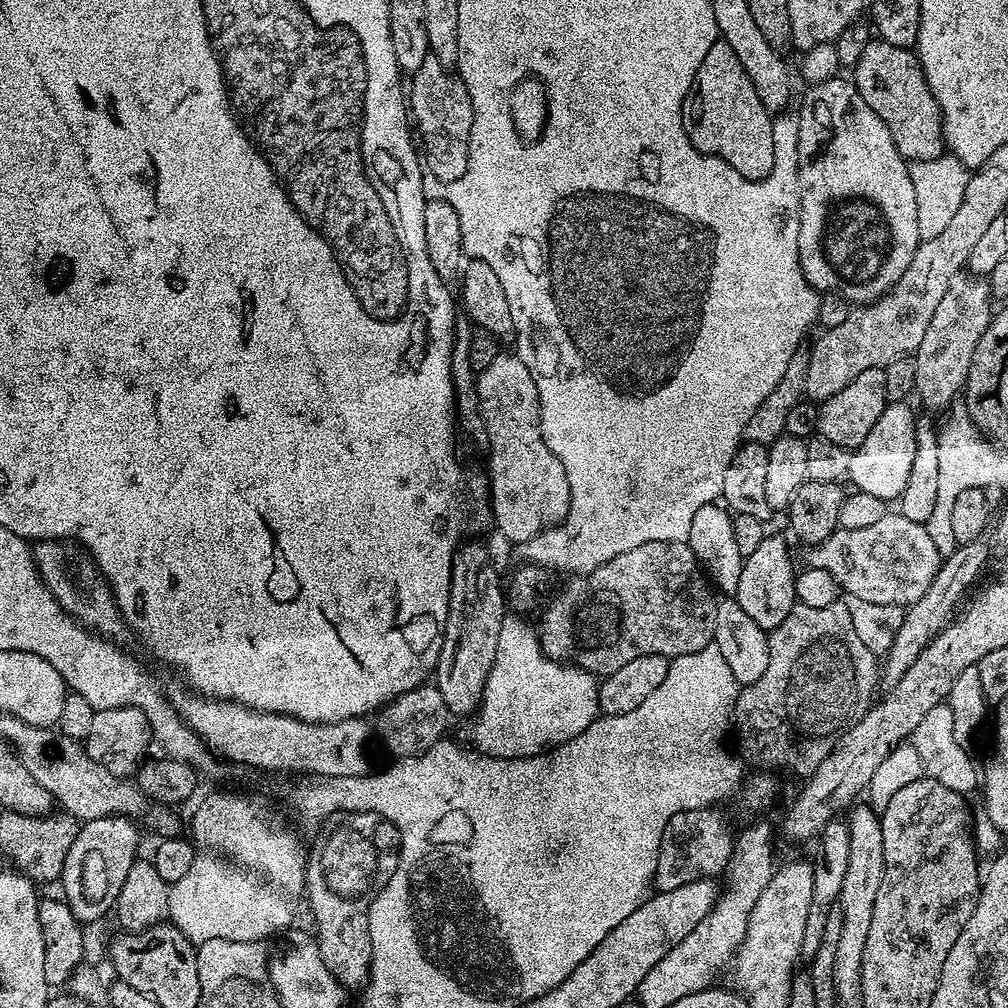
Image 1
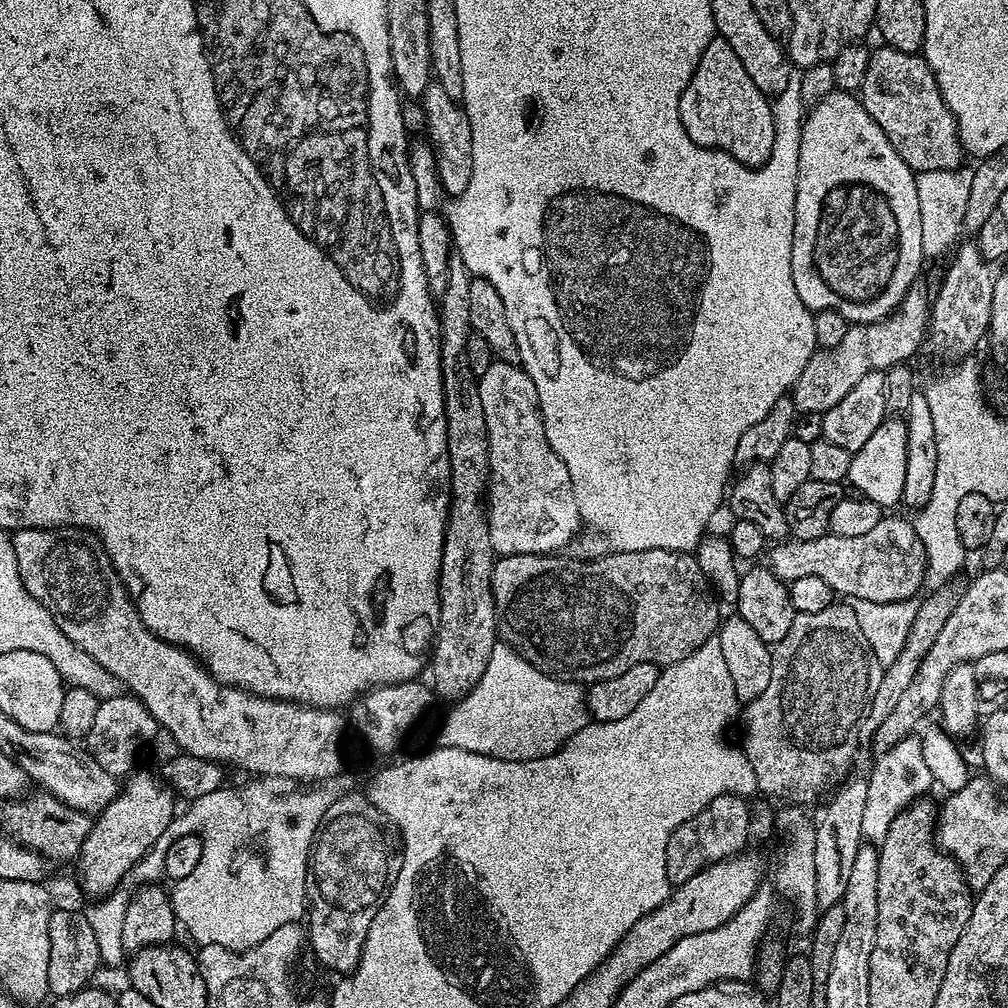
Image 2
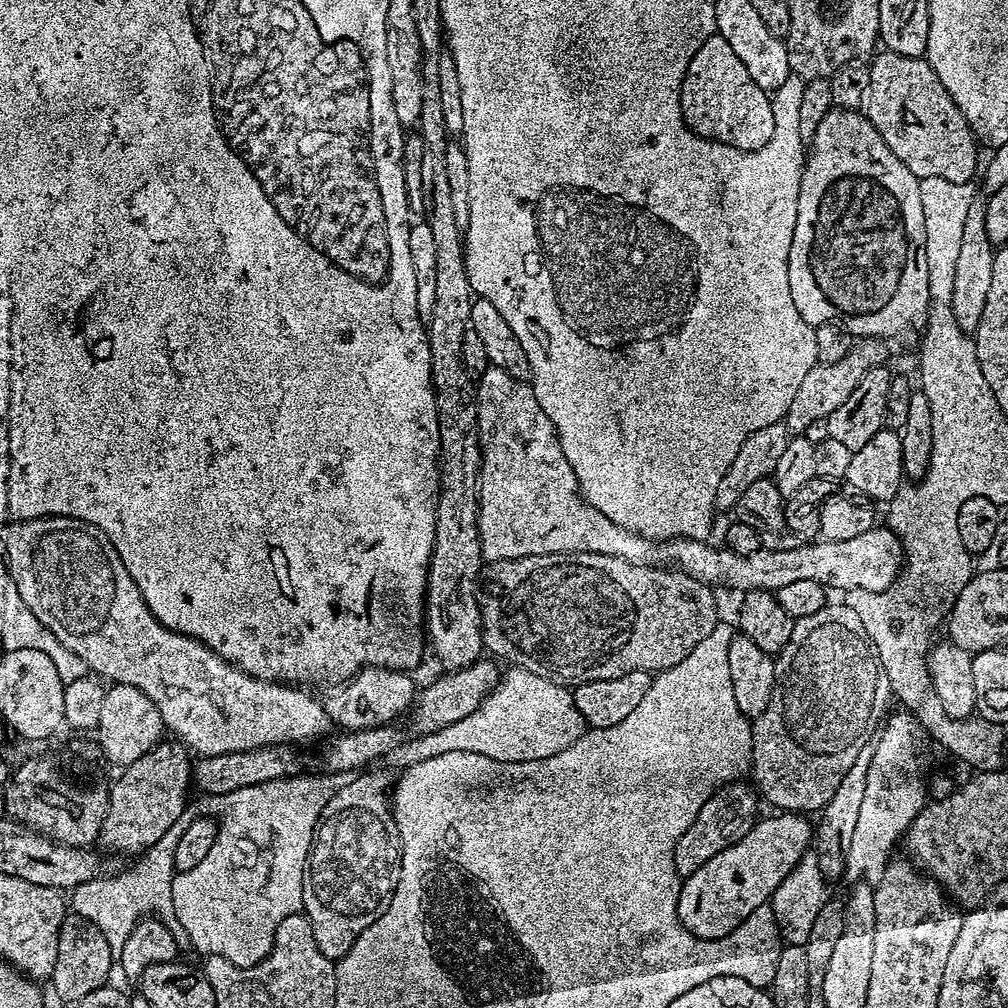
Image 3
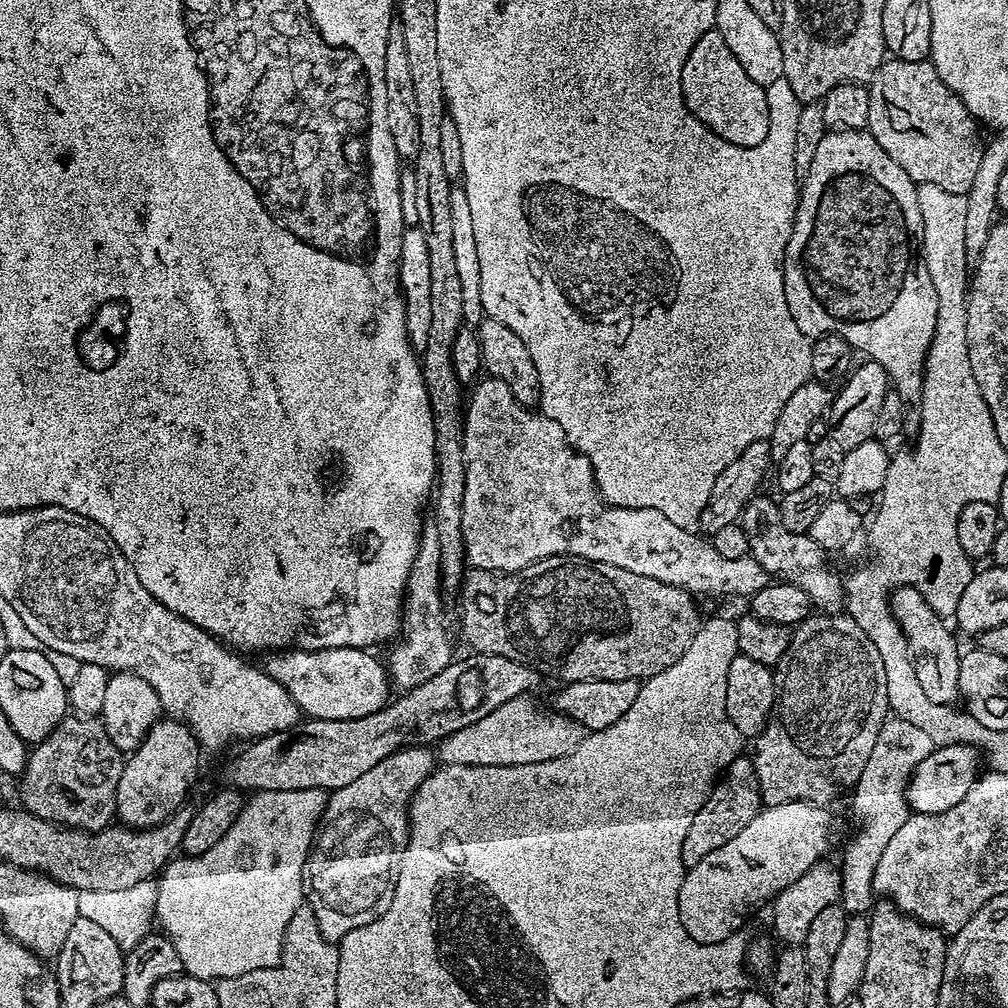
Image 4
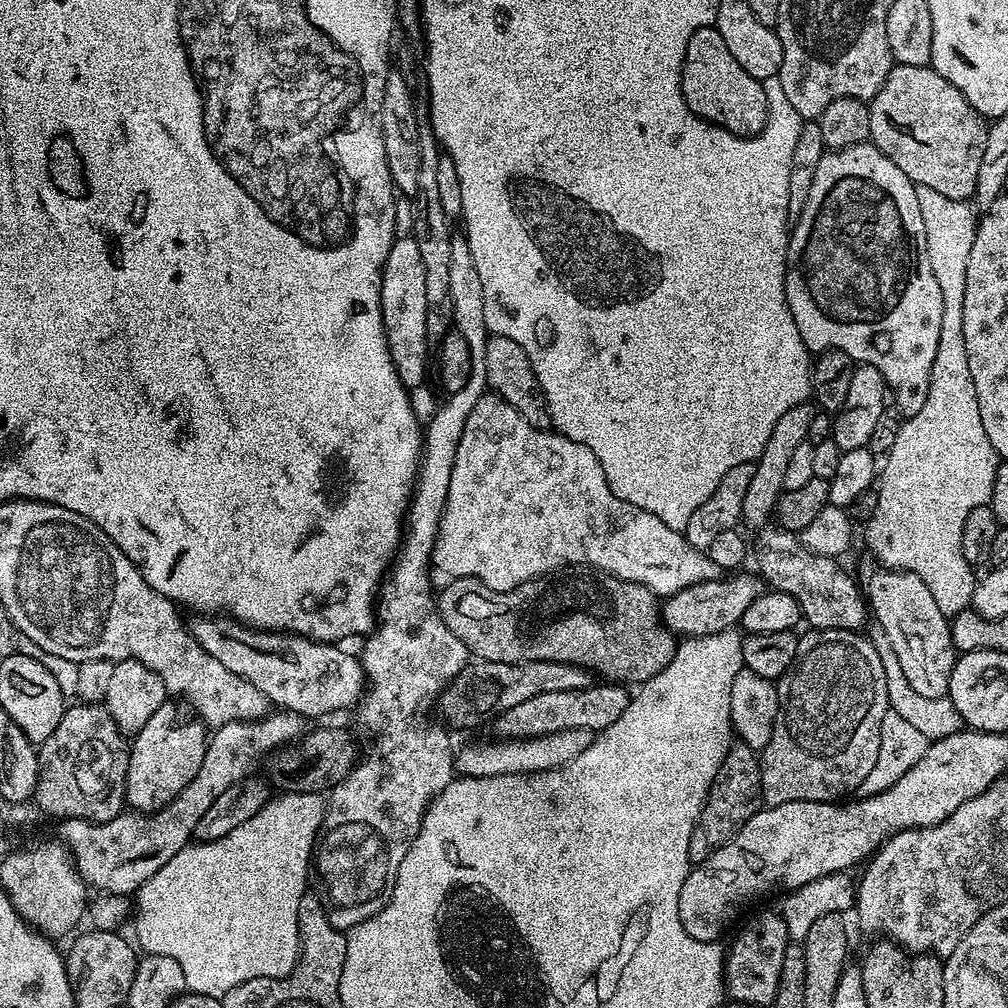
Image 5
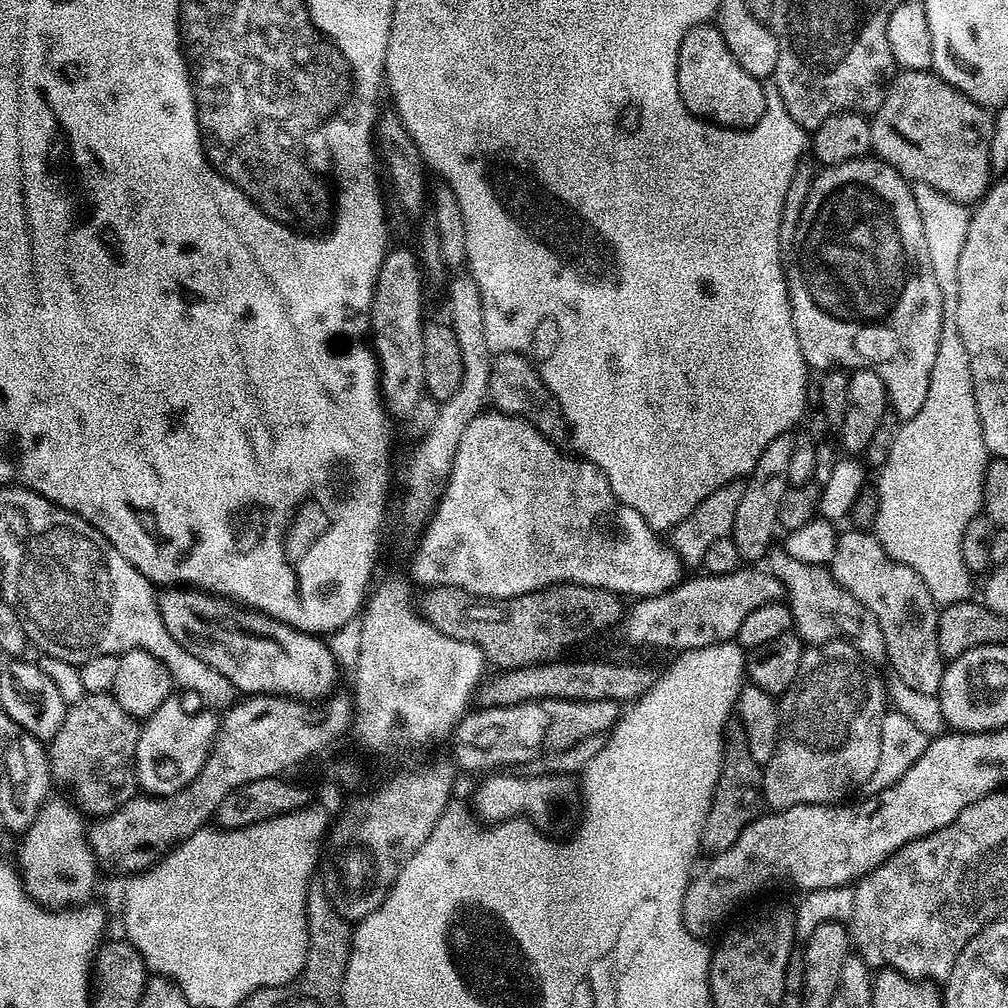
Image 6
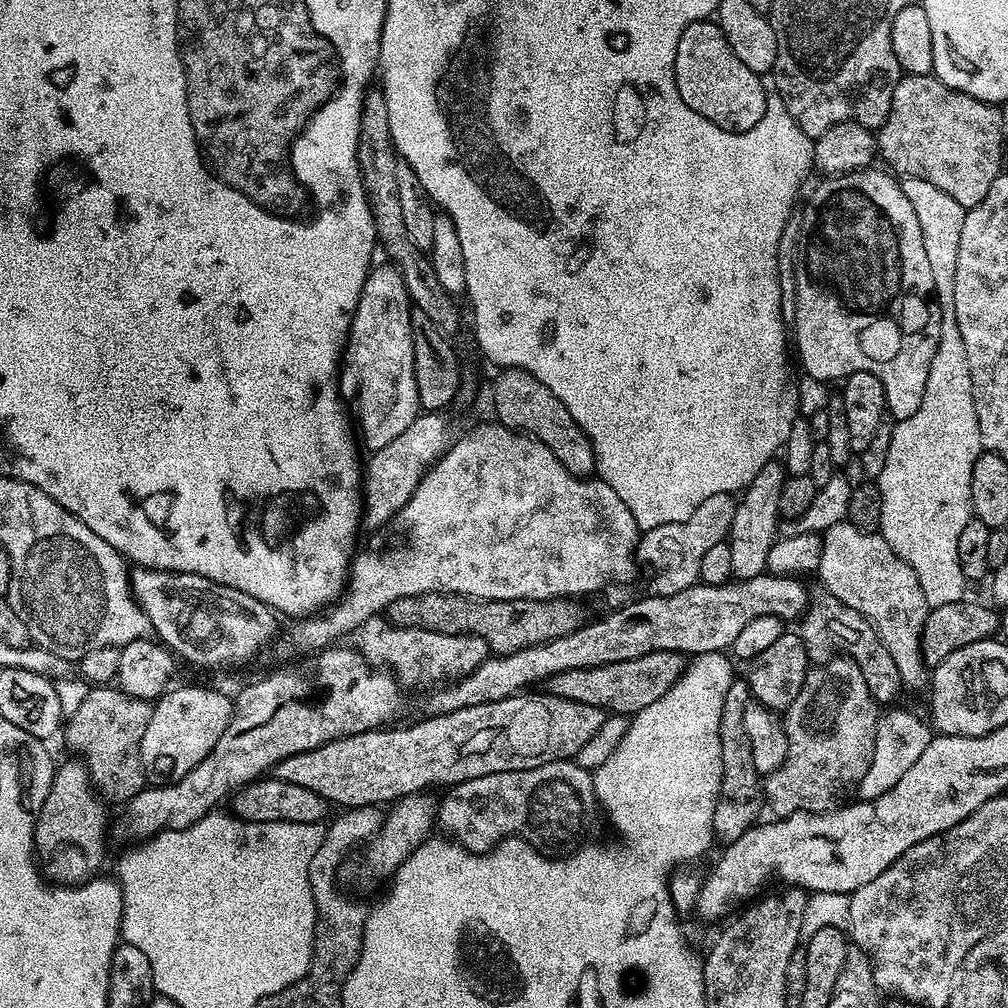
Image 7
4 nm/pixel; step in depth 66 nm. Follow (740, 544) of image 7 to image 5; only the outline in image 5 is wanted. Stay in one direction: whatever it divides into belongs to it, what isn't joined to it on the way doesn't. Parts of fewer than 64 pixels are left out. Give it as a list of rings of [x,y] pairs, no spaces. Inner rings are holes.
[[[805,402],[786,410],[786,414],[778,418],[778,426],[774,426],[774,434],[770,434],[770,442],[766,442],[762,454],[754,462],[754,478],[750,478],[746,499],[742,502],[740,518],[745,529],[759,530],[773,519],[776,503],[780,500],[781,492],[784,491],[788,463],[794,450],[798,450],[798,446],[802,446],[807,441],[813,411],[813,405]]]

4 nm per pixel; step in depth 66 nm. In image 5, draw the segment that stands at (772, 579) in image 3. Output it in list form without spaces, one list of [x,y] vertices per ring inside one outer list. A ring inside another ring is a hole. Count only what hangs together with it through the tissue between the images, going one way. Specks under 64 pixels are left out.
[[[486,394],[482,398],[478,398],[474,411],[470,413],[470,418],[466,418],[466,430],[462,430],[462,442],[458,442],[458,454],[454,454],[454,466],[450,474],[450,494],[446,502],[446,510],[442,514],[440,533],[434,546],[432,568],[437,573],[445,572],[445,577],[448,578],[457,576],[474,578],[478,582],[482,582],[485,588],[495,592],[505,592],[514,590],[519,584],[525,584],[527,580],[535,580],[555,573],[557,570],[567,569],[564,568],[567,564],[585,564],[588,567],[585,569],[617,576],[626,582],[641,584],[649,588],[658,598],[667,598],[674,595],[675,592],[681,592],[707,580],[721,579],[722,576],[722,569],[716,566],[701,549],[690,546],[690,542],[684,537],[683,531],[679,527],[668,524],[662,518],[658,518],[646,510],[634,507],[630,502],[622,502],[622,498],[615,496],[608,488],[606,474],[602,470],[598,458],[594,458],[594,454],[590,454],[590,450],[586,450],[586,446],[566,439],[555,430],[534,427],[529,420],[522,418],[522,414],[518,414],[518,410],[514,410],[514,406],[510,406],[498,395]]]

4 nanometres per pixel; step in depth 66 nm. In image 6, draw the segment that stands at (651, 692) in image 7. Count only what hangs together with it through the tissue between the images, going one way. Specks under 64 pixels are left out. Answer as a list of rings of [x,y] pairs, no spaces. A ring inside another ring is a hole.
[[[572,658],[550,660],[546,664],[531,664],[515,670],[504,670],[497,673],[498,676],[489,675],[478,688],[479,707],[514,706],[531,700],[635,702],[652,689],[652,684],[658,677],[656,672],[652,673],[644,664],[611,664],[608,660],[568,659]]]

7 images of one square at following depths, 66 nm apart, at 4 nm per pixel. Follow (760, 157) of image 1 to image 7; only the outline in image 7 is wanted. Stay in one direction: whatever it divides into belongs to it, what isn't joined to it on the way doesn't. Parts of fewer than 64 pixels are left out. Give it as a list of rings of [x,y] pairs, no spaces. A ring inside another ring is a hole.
[[[711,19],[689,20],[688,24],[681,28],[678,50],[672,57],[672,74],[678,86],[678,94],[682,94],[682,102],[686,102],[690,110],[702,114],[702,118],[714,122],[714,126],[722,130],[745,132],[758,126],[758,122],[762,122],[762,114],[766,114],[766,85],[760,81],[763,80],[761,73],[745,66],[738,54],[734,54],[730,42],[726,42],[726,34],[722,34],[719,23]]]

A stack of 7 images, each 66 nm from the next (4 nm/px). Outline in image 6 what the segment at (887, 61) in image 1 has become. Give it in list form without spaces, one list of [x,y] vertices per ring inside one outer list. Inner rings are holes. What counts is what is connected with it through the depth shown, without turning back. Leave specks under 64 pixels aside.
[[[897,71],[885,87],[882,106],[871,113],[872,152],[912,184],[934,186],[954,202],[975,206],[990,187],[990,140],[994,138],[994,116],[983,104],[974,102],[959,88],[948,84],[935,71]]]

